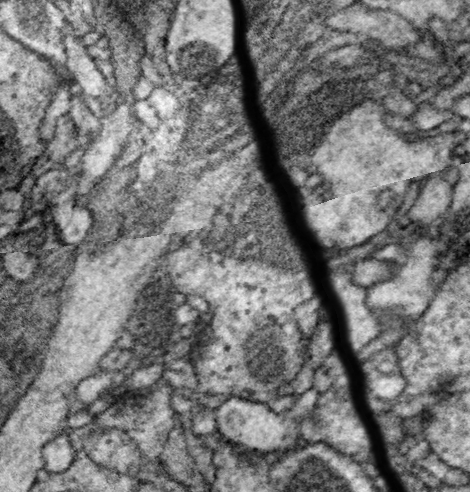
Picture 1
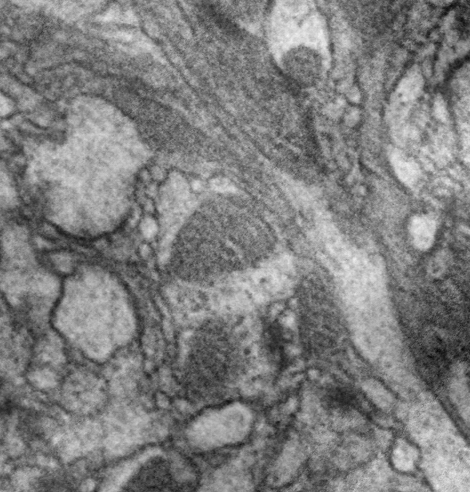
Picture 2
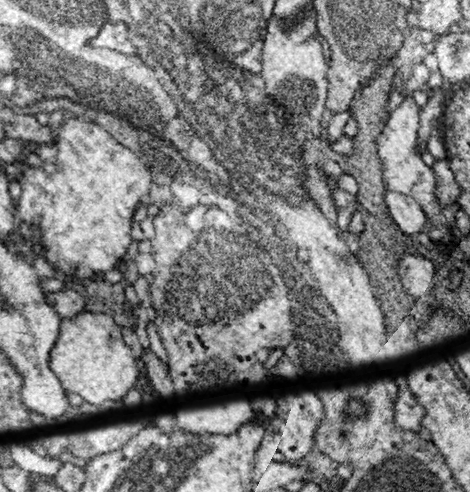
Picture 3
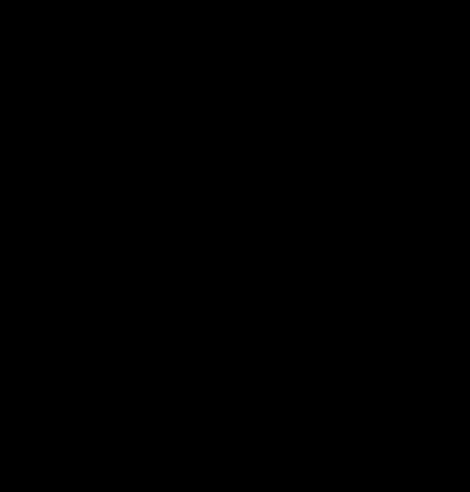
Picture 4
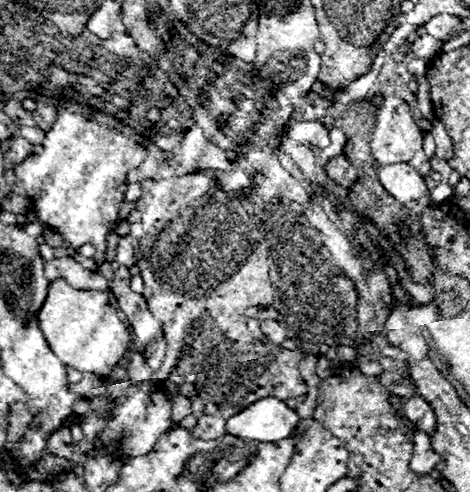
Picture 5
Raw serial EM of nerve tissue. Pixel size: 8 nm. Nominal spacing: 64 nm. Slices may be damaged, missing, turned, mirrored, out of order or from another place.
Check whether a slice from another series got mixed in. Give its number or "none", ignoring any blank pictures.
none

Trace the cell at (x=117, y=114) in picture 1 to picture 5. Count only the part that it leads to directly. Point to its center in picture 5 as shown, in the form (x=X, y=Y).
(x=402, y=183)

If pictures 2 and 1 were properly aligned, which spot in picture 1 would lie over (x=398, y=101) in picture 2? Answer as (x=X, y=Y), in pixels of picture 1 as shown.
(x=101, y=95)

